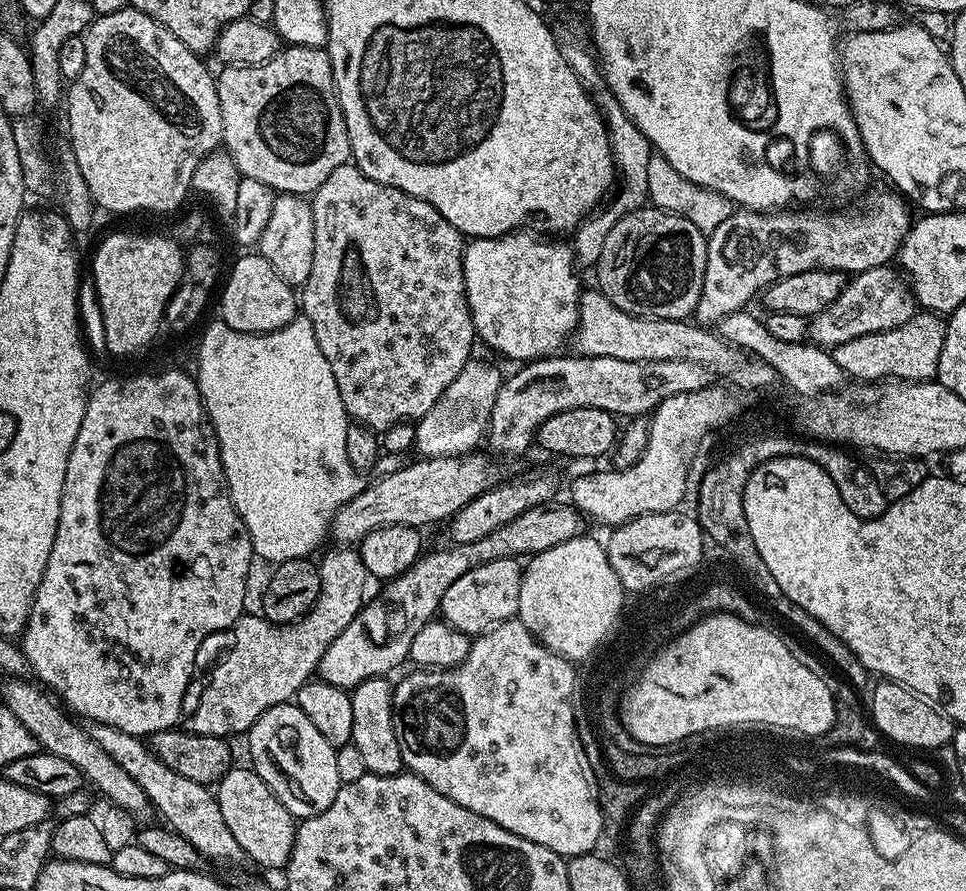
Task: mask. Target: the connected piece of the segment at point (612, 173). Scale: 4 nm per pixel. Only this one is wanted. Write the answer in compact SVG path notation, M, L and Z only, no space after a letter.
M593 91L586 95L584 101L588 103L588 108L594 109L596 120L600 120L602 125L604 148L608 148L608 184L604 184L600 192L596 192L594 204L588 204L588 208L584 208L584 212L580 212L580 215L586 220L594 211L600 212L604 214L605 225L611 226L626 213L635 212L647 203L647 167L652 147L610 92Z

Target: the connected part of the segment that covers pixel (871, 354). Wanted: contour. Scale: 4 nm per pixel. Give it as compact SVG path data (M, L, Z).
M920 310L902 326L854 338L836 345L830 353L845 377L852 379L853 376L856 382L880 382L885 378L895 378L900 382L928 382L938 370L938 358L942 354L947 329L947 323L939 315Z

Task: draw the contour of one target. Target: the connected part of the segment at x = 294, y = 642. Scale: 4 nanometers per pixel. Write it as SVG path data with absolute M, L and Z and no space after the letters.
M336 546L333 552L324 556L324 561L319 561L320 570L320 597L309 612L291 622L273 622L263 615L251 616L245 614L236 621L231 629L230 636L233 636L232 649L224 656L224 661L212 672L212 681L204 688L200 698L208 702L208 708L202 706L196 708L189 718L188 724L191 730L198 736L218 736L221 738L232 738L235 732L247 733L252 723L258 719L266 710L270 710L279 704L287 704L293 699L292 696L301 691L309 680L313 679L314 673L319 669L322 654L350 626L350 622L360 613L365 603L364 583L370 580L359 551L352 546Z

